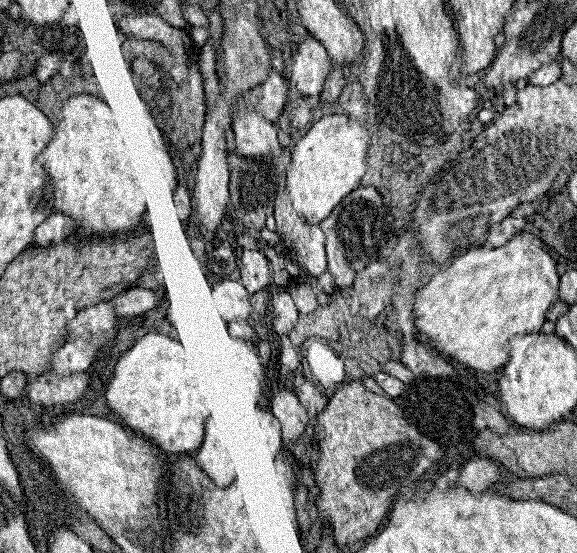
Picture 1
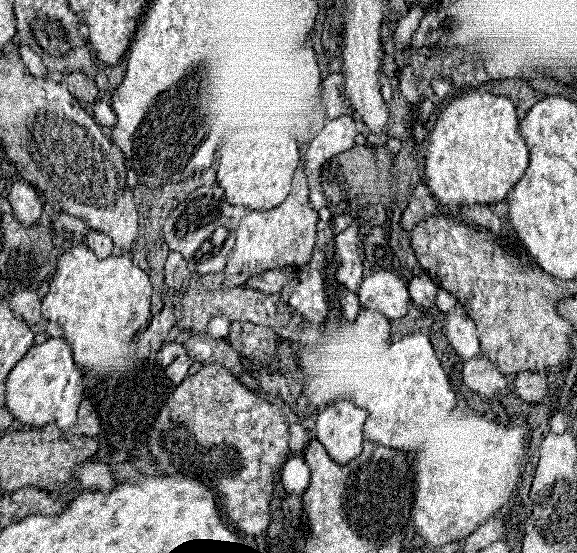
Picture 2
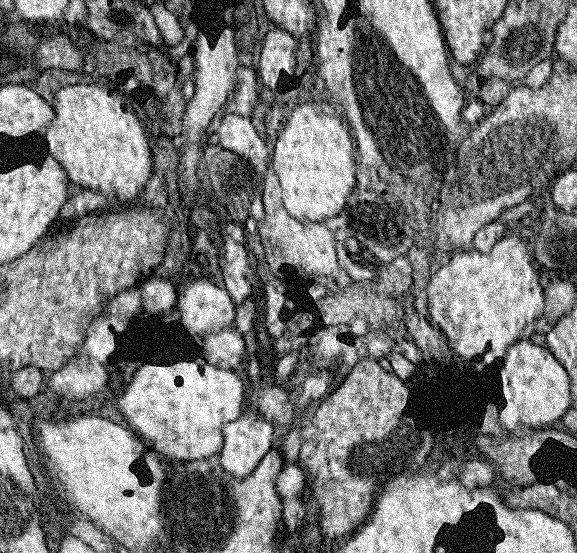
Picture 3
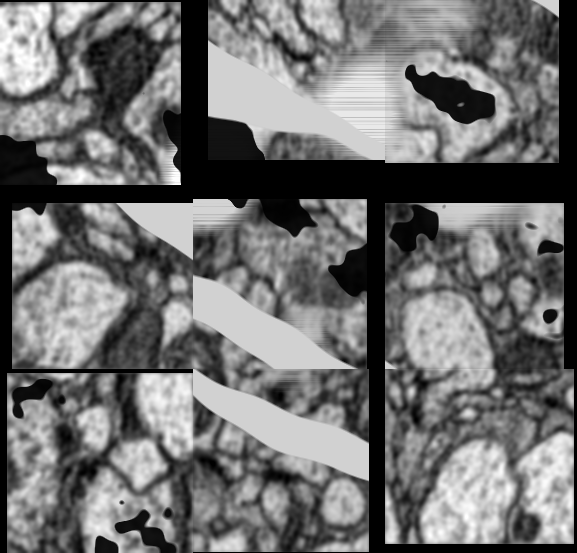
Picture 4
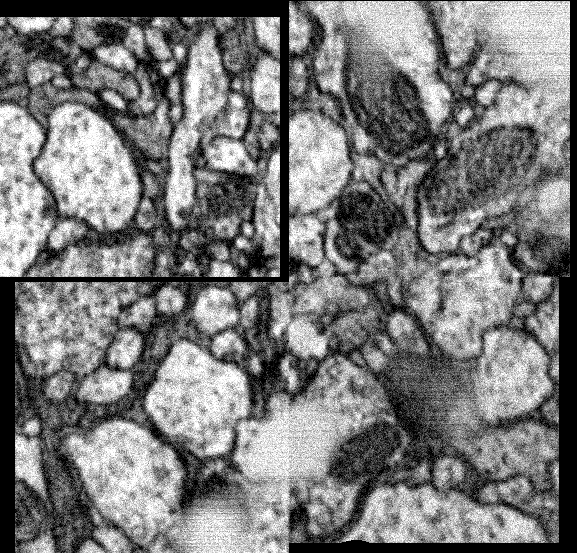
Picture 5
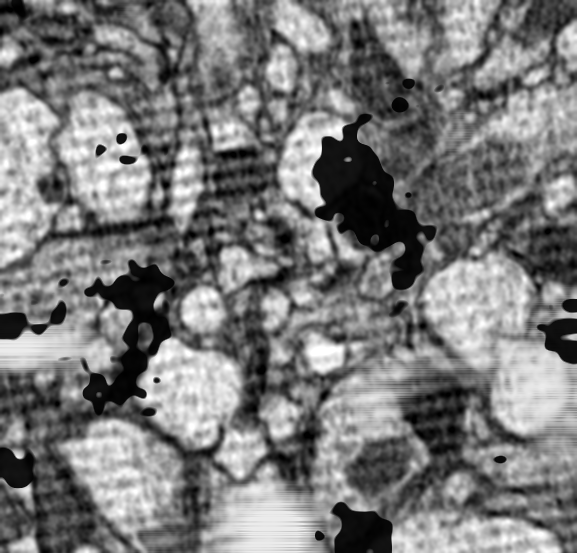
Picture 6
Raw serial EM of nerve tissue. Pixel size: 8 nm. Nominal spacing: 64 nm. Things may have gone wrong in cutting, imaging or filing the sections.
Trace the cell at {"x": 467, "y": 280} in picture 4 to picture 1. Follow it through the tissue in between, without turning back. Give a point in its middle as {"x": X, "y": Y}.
{"x": 333, "y": 87}

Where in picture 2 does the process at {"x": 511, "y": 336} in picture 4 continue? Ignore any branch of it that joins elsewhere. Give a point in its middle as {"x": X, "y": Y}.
{"x": 346, "y": 175}

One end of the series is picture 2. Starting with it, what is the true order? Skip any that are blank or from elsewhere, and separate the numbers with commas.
2, 3, 5, 1, 6, 4

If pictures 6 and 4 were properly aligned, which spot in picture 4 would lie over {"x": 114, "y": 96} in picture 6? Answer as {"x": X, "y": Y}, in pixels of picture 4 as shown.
{"x": 465, "y": 438}

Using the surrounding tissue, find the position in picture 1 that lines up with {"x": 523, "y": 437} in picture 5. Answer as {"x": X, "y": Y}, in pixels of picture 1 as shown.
{"x": 557, "y": 437}

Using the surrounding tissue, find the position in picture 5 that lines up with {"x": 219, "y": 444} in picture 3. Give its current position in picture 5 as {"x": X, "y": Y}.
{"x": 232, "y": 441}

